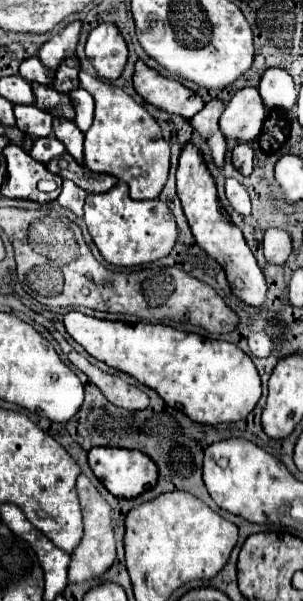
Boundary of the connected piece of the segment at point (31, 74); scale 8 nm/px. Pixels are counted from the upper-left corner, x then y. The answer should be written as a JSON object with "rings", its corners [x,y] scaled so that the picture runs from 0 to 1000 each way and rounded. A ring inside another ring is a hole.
{"rings":[[[99,95],[92,101],[79,101],[79,105],[66,108],[66,128],[79,128],[92,138],[172,141],[178,118],[158,115],[158,111],[145,111],[125,95]]]}

